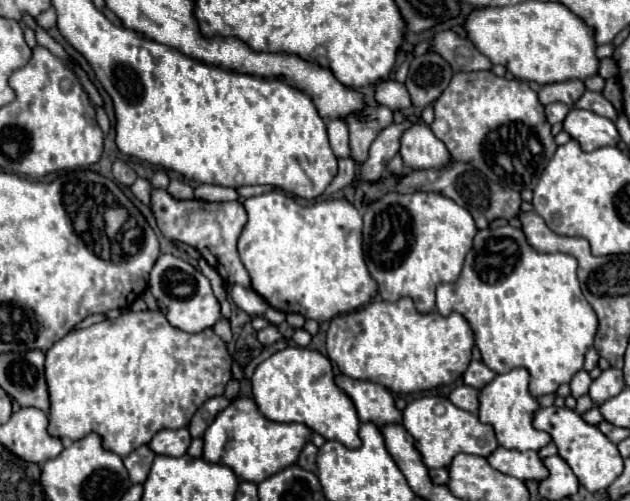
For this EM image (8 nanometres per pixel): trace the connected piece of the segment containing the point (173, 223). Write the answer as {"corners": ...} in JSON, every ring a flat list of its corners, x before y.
{"corners":[[153,190,151,194,151,208,157,220,159,230,163,236,181,240,195,250,223,276,227,284,241,284,249,288,249,274,243,268,239,254,237,254,237,238,241,234,241,228,245,226,245,210,241,208,241,202,203,202,203,200,173,200,169,192,165,190]]}

